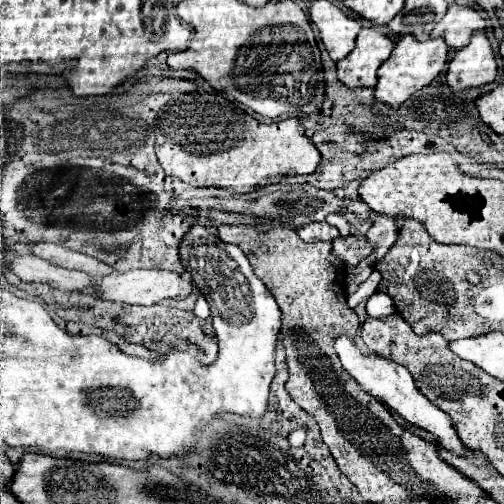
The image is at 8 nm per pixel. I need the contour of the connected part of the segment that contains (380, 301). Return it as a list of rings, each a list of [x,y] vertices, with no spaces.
[[[374,293],[366,301],[366,311],[370,317],[386,317],[394,313],[394,303],[386,293]]]

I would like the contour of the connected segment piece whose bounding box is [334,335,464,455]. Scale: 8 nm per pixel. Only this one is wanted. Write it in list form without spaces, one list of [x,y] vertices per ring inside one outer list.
[[[338,335],[338,337],[334,339],[334,349],[336,349],[336,353],[338,353],[340,361],[342,361],[342,367],[344,367],[344,369],[364,387],[364,391],[368,391],[374,399],[378,399],[380,403],[384,403],[388,409],[394,409],[394,411],[396,411],[400,417],[404,417],[408,423],[412,423],[412,425],[416,425],[416,427],[420,427],[420,429],[430,431],[430,433],[436,437],[438,445],[446,447],[448,451],[452,451],[452,453],[456,453],[456,455],[462,455],[462,453],[464,453],[464,445],[462,445],[462,441],[458,439],[456,429],[454,429],[450,417],[448,417],[444,411],[440,411],[436,405],[432,405],[432,403],[418,391],[418,387],[414,385],[414,379],[412,379],[412,375],[410,375],[410,371],[408,371],[406,367],[402,367],[402,365],[398,365],[398,363],[392,363],[392,361],[388,361],[388,359],[376,355],[376,353],[364,353],[364,351],[358,347],[358,343],[356,343],[352,337],[348,337],[348,335]]]

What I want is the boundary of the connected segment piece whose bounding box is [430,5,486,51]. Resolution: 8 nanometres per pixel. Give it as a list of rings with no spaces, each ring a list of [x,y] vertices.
[[[450,5],[446,15],[434,25],[430,37],[444,37],[448,47],[462,49],[470,41],[470,35],[478,29],[486,29],[486,19],[480,11],[462,5]]]

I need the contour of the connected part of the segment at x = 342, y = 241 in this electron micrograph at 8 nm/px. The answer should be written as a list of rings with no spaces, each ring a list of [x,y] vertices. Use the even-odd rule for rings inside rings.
[[[348,235],[348,237],[336,237],[332,241],[334,255],[342,257],[346,265],[358,265],[362,259],[366,259],[372,253],[372,243],[366,235]]]

